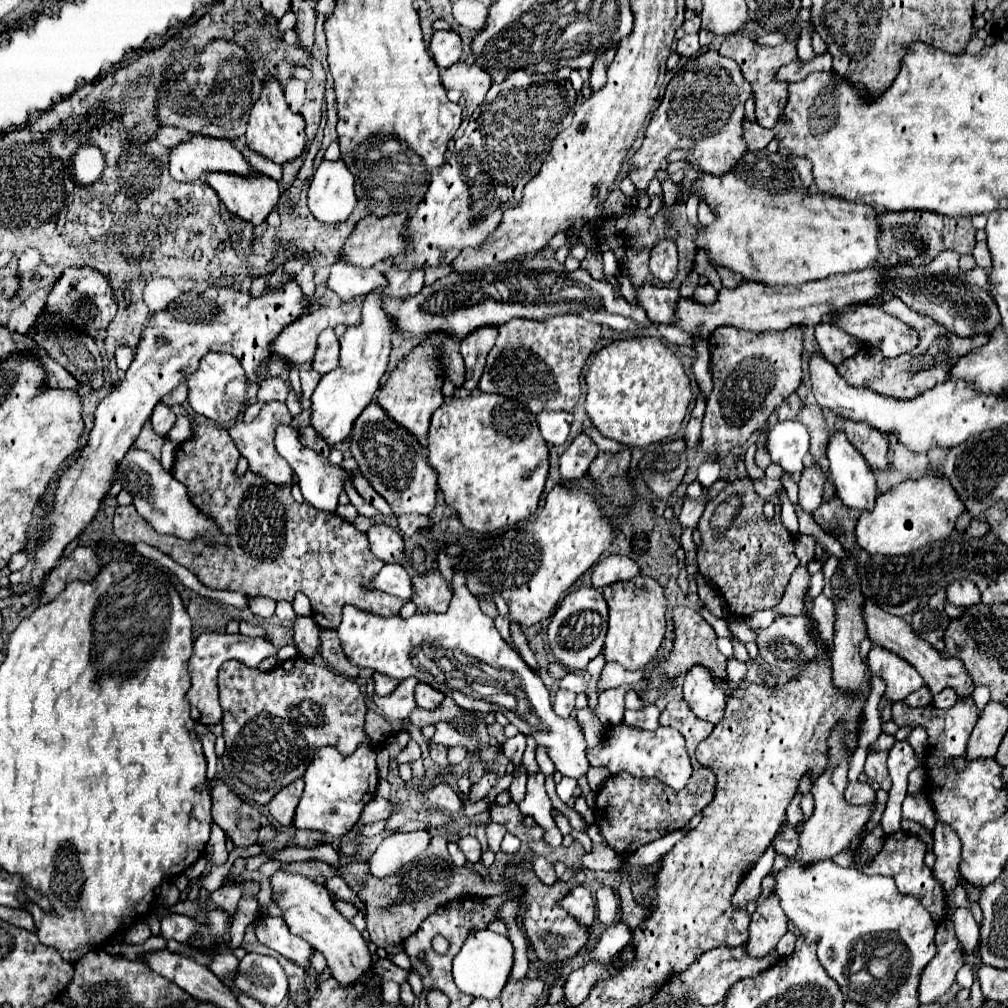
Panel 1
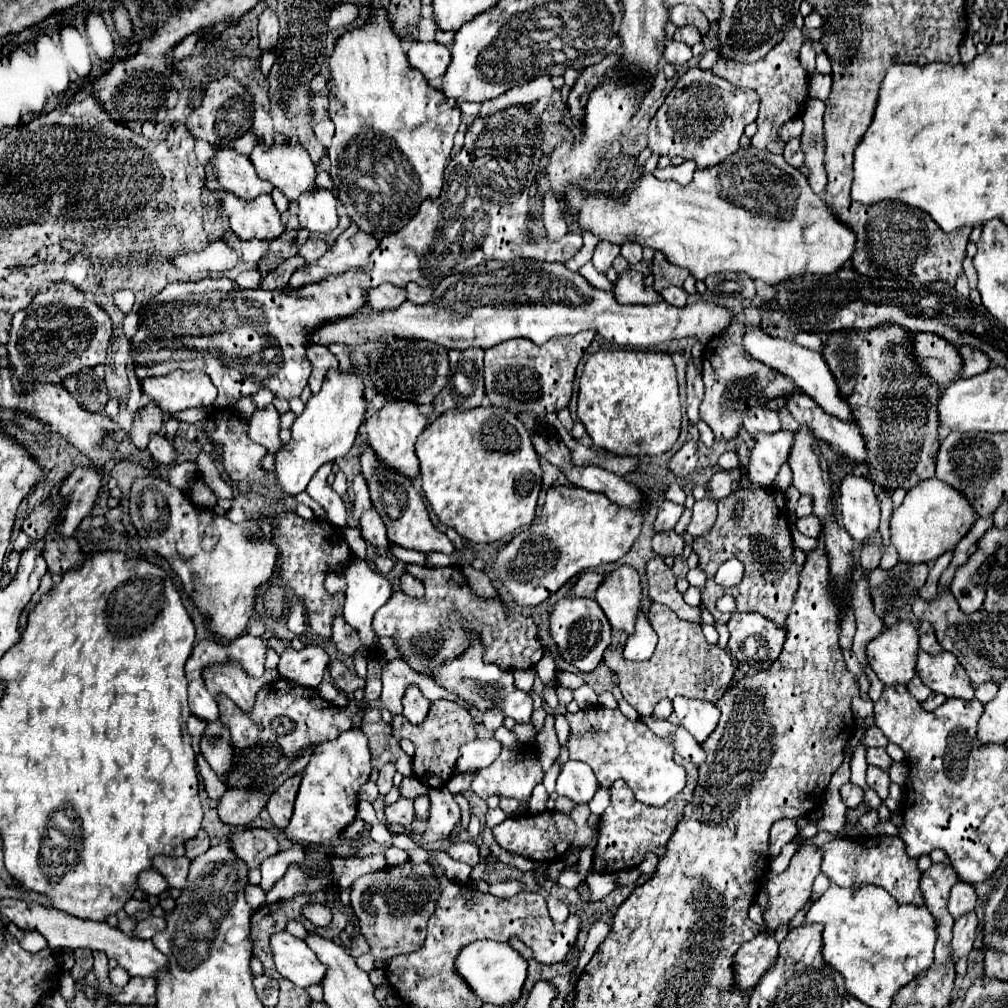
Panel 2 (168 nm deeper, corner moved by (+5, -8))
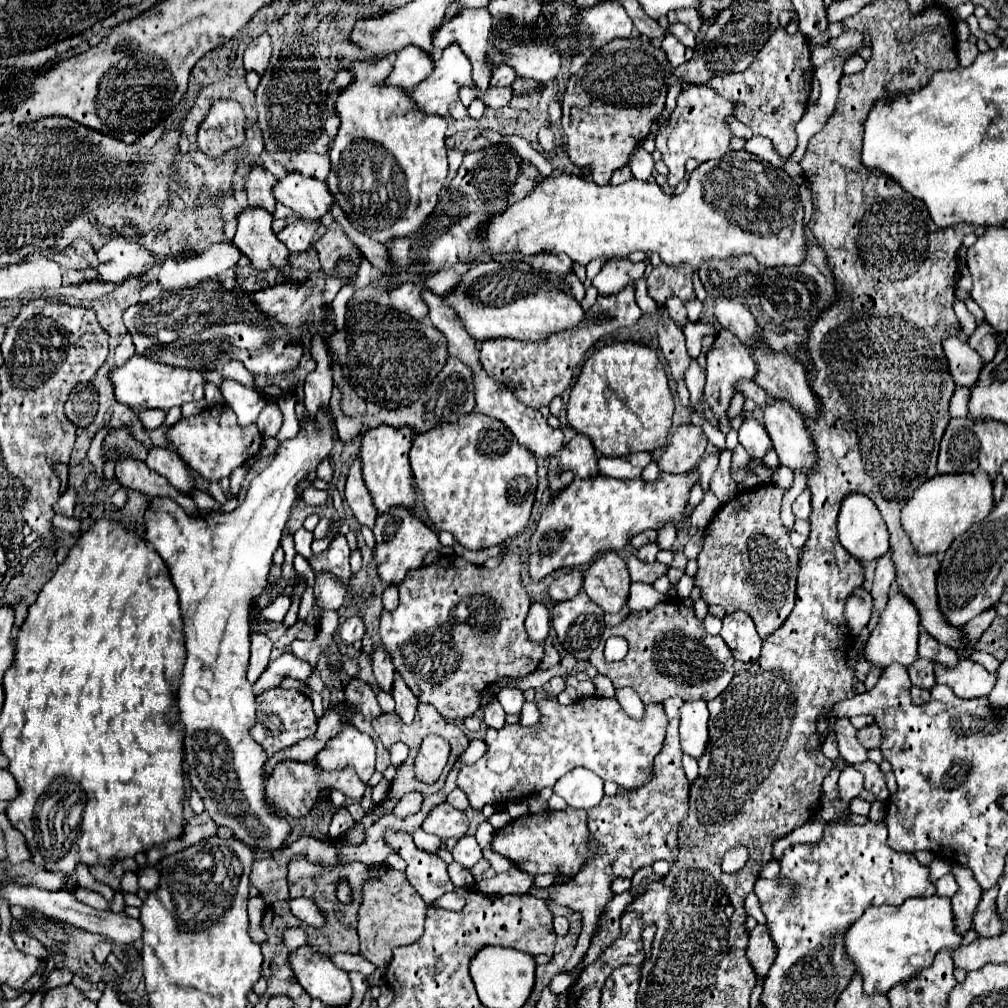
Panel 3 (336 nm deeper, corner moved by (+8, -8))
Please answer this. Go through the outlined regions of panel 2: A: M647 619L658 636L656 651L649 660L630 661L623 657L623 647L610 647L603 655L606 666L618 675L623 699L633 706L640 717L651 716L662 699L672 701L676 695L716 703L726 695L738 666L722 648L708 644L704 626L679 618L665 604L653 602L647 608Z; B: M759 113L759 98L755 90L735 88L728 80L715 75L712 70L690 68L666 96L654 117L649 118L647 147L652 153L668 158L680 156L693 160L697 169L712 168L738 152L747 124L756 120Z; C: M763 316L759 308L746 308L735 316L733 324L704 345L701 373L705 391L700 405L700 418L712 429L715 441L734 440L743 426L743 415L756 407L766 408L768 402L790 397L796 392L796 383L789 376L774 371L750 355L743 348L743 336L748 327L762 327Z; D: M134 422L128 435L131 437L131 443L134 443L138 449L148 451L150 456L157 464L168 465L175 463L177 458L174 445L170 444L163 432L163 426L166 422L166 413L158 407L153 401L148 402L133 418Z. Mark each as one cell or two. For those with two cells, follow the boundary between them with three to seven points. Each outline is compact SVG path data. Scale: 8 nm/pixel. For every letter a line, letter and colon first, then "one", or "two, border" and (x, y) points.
A: one
B: one
C: one
D: two, border (162, 432), (160, 430), (156, 431), (148, 438), (147, 450)

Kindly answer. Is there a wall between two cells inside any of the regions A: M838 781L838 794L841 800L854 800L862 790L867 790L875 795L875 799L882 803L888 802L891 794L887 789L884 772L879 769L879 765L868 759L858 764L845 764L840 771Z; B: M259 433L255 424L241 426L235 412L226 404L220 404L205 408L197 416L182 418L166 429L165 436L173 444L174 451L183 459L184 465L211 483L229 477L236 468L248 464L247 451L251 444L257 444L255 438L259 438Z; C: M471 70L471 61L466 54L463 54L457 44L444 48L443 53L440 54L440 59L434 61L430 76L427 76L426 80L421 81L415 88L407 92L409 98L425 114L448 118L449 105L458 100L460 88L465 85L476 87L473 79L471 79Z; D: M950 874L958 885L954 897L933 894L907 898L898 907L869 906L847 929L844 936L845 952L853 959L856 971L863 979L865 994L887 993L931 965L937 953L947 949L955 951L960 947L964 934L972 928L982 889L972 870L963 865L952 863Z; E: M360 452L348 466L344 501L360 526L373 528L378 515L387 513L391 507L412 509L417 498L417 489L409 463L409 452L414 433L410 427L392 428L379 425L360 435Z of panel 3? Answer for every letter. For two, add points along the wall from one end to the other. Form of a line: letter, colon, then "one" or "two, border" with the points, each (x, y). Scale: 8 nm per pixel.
A: two, border (855, 765), (863, 774), (864, 787)
B: one
C: one
D: two, border (951, 898), (951, 909), (955, 925), (964, 933)
E: two, border (359, 456), (361, 474), (372, 504), (378, 514)

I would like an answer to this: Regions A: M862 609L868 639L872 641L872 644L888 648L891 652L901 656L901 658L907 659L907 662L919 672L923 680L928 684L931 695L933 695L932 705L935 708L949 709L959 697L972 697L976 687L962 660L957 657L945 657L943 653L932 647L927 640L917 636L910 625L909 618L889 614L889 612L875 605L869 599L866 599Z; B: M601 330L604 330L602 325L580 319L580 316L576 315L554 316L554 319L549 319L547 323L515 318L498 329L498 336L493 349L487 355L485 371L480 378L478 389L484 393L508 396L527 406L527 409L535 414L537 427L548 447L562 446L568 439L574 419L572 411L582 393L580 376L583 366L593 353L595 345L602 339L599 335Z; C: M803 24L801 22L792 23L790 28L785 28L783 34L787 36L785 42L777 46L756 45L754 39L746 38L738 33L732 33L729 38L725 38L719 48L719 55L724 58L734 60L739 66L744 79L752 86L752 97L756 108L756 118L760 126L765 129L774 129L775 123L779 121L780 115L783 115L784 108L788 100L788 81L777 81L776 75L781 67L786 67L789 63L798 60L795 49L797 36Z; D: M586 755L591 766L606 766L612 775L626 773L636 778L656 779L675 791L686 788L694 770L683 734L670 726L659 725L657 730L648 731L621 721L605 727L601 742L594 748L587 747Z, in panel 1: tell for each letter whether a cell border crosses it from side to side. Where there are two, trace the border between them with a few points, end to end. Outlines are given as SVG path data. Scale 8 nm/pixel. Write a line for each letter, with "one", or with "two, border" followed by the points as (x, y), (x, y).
A: two, border (933, 695), (941, 689), (951, 687), (960, 696)
B: two, border (571, 411), (542, 409), (535, 414)
C: one
D: one

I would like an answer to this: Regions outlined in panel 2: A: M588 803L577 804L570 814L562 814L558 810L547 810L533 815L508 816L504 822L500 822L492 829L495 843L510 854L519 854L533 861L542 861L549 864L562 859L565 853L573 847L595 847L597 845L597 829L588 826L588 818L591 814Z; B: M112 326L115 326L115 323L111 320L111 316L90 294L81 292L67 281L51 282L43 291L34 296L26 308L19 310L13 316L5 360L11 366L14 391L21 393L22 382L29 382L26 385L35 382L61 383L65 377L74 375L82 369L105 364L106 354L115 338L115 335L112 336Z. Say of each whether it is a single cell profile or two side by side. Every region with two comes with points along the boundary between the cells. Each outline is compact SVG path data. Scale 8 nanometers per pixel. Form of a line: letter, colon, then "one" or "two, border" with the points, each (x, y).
A: one
B: one

